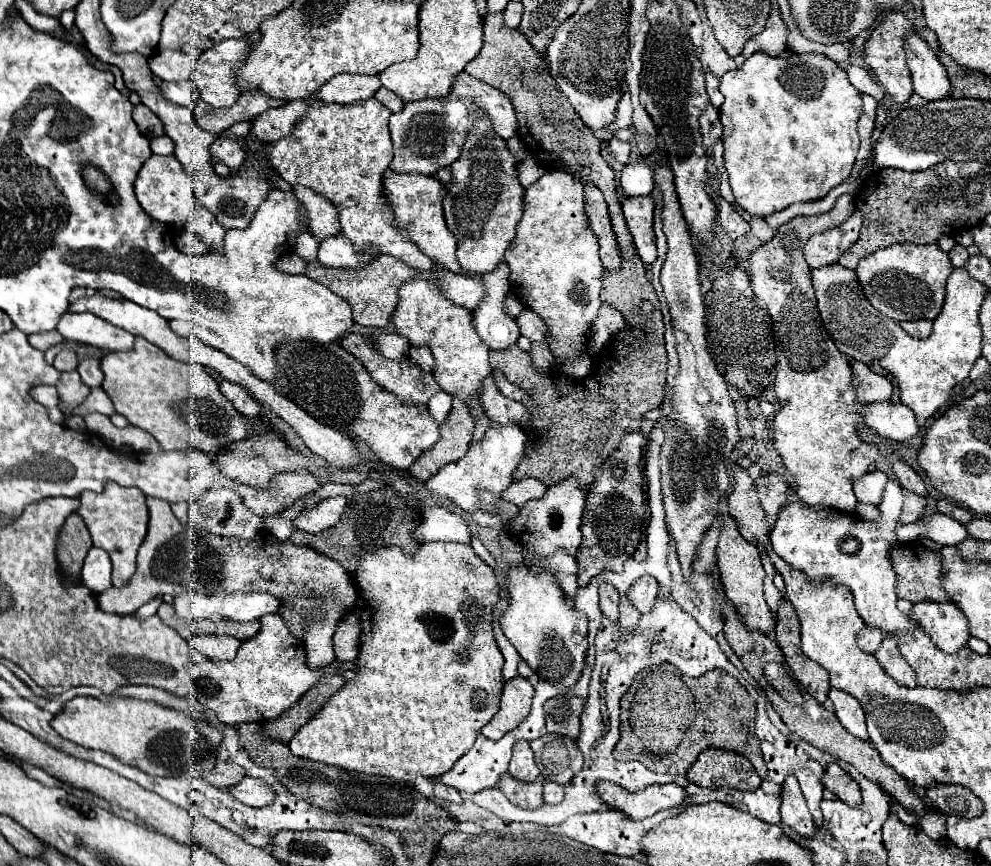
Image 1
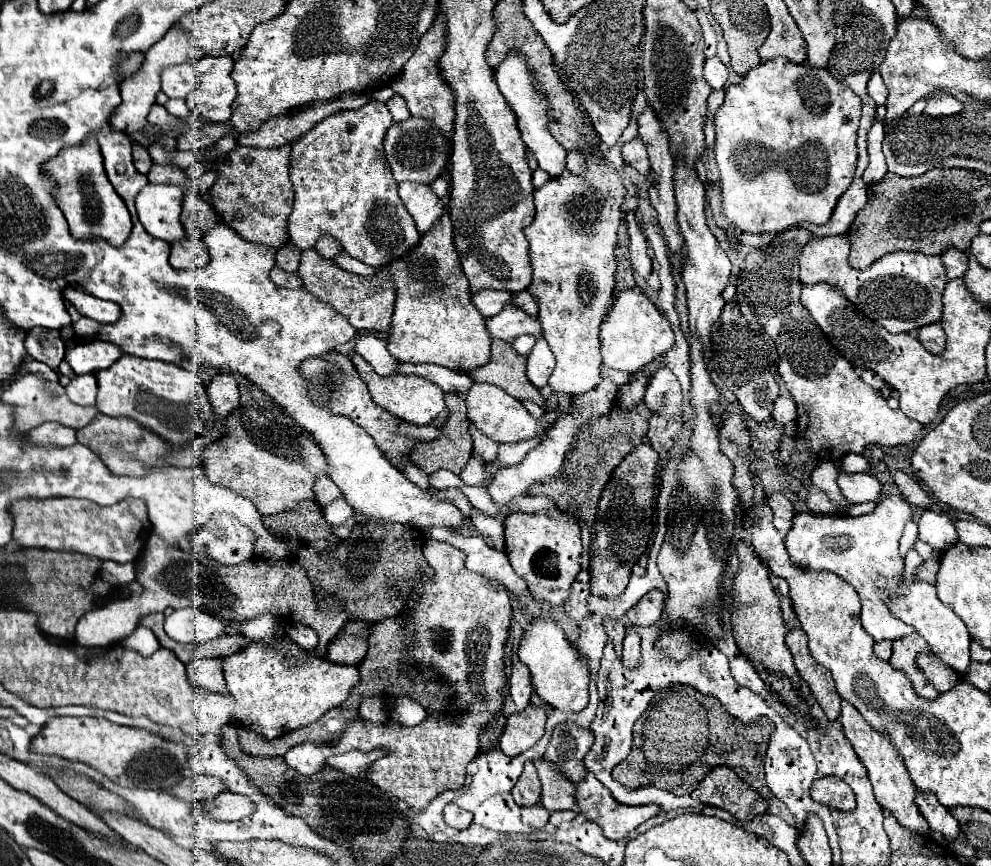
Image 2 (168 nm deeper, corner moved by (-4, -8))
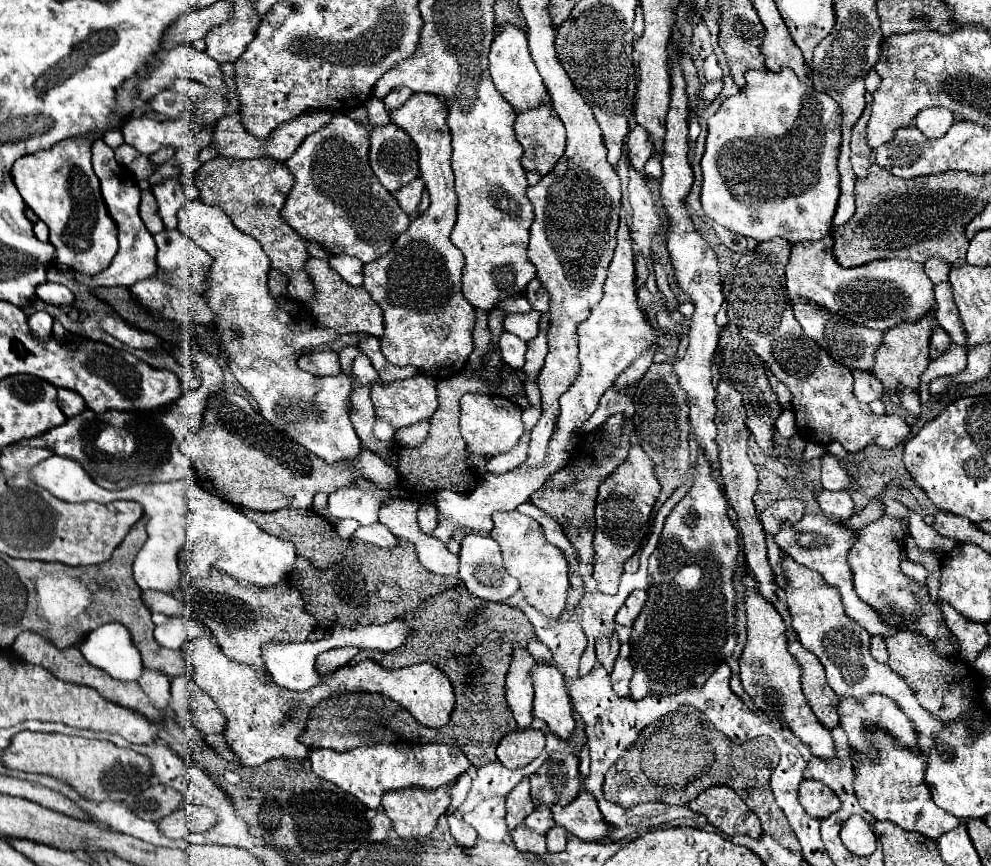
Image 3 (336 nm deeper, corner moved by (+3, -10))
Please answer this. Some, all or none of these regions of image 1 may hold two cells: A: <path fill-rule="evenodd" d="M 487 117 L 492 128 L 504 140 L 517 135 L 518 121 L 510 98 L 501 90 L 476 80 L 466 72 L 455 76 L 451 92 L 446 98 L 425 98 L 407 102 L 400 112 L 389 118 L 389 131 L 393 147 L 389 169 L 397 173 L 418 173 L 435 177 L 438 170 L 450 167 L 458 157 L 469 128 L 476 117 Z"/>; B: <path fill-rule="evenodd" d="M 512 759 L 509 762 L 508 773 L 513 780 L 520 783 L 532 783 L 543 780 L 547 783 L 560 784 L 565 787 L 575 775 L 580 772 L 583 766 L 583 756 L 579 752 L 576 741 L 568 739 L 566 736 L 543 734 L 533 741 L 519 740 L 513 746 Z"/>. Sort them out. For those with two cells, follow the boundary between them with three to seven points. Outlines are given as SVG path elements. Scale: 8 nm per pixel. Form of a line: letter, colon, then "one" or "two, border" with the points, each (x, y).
A: one
B: two, border (530, 742), (529, 747), (534, 756), (535, 766), (539, 770), (542, 779)

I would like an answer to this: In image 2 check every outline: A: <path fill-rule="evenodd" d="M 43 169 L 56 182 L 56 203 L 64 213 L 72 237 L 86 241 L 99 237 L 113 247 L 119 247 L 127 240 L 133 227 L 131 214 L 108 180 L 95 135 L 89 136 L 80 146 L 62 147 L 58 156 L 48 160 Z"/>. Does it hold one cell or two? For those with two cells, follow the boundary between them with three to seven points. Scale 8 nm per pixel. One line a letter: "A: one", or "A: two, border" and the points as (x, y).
A: one

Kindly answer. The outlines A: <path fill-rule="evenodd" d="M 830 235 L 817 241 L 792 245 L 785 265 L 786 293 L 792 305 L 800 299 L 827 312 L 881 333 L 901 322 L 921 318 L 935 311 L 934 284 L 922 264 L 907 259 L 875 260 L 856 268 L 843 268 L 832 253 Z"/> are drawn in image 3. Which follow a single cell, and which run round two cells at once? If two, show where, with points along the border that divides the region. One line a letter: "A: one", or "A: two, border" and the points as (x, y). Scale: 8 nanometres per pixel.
A: one

